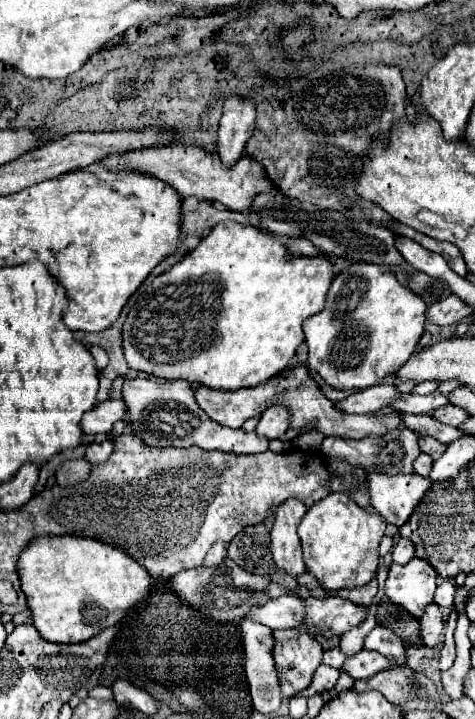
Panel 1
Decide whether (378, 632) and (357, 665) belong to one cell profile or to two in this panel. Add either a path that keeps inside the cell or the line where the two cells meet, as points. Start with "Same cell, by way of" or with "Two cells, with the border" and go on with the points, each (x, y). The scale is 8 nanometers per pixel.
Two cells, with the border (364, 648), (371, 651), (378, 651), (379, 653), (381, 653), (382, 656), (388, 657), (390, 658), (390, 660), (394, 660), (395, 663)

